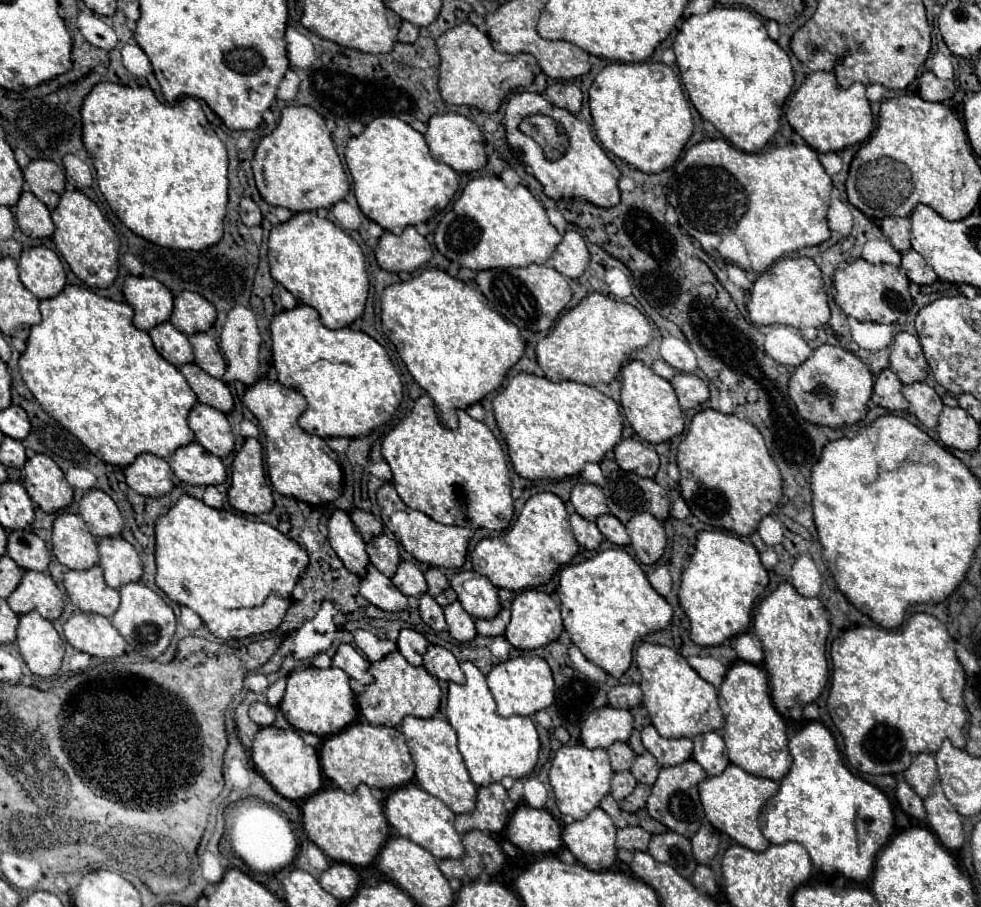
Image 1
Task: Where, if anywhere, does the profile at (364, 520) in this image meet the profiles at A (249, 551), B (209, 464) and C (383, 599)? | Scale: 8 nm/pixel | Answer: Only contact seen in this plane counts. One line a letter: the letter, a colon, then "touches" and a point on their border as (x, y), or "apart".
A: apart
B: apart
C: apart

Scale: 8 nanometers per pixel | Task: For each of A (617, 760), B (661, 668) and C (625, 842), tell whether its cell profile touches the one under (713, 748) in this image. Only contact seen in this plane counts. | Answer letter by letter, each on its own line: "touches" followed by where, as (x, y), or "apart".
A: apart
B: touches (704, 732)
C: apart

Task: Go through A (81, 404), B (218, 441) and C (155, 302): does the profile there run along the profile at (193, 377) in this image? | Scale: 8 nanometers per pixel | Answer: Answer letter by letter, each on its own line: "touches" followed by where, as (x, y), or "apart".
A: touches (186, 381)
B: touches (214, 407)
C: apart

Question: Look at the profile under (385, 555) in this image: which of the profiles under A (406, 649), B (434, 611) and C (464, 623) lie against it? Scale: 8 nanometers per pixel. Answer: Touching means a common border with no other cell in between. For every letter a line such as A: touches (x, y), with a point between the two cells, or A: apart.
A: apart
B: apart
C: apart

